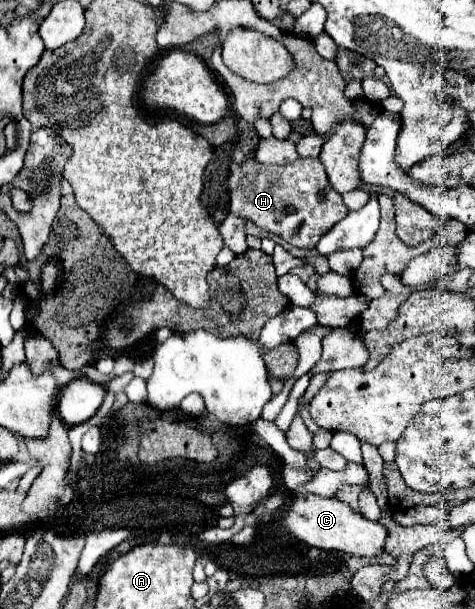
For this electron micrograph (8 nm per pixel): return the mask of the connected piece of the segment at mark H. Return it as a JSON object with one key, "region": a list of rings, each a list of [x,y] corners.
{"region":[[[298,158],[286,166],[266,166],[258,160],[244,160],[228,178],[228,192],[232,214],[254,222],[258,228],[304,250],[314,250],[328,228],[348,214],[342,196],[330,186],[326,170],[318,158]]]}

